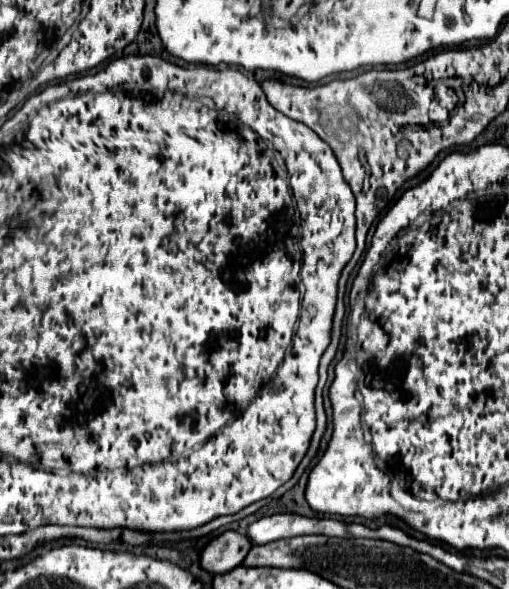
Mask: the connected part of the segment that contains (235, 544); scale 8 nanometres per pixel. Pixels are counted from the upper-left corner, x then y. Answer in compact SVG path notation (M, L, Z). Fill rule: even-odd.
M227 531L213 539L201 553L201 567L209 573L227 573L243 563L253 543L247 535Z

